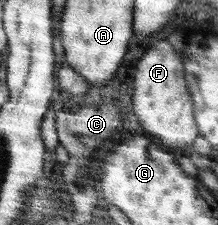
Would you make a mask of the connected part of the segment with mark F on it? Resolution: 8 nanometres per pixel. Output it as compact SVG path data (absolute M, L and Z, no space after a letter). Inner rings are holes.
M166 40L156 42L138 62L134 76L134 93L131 100L134 115L140 128L156 137L164 147L180 149L201 137L193 114L192 96L184 79L184 64L180 49Z

